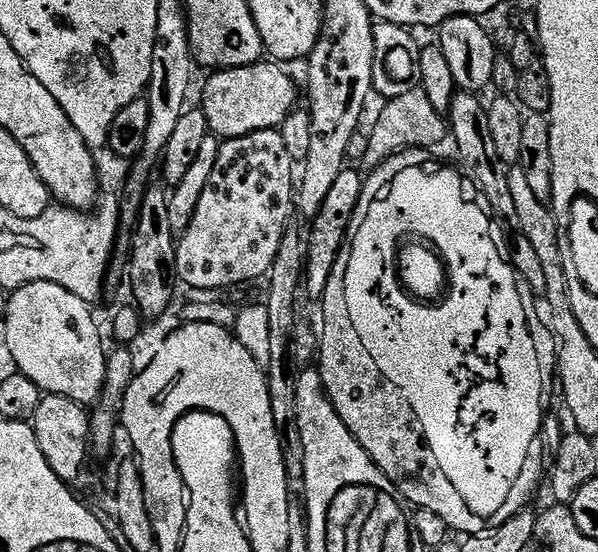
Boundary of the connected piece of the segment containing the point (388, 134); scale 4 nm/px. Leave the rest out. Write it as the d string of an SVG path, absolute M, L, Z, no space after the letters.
M411 88L406 94L391 97L380 112L376 125L372 128L372 137L368 140L368 149L364 152L365 173L374 171L385 159L408 148L432 150L449 135L450 128L445 117L434 110L430 98L426 98L423 88Z

